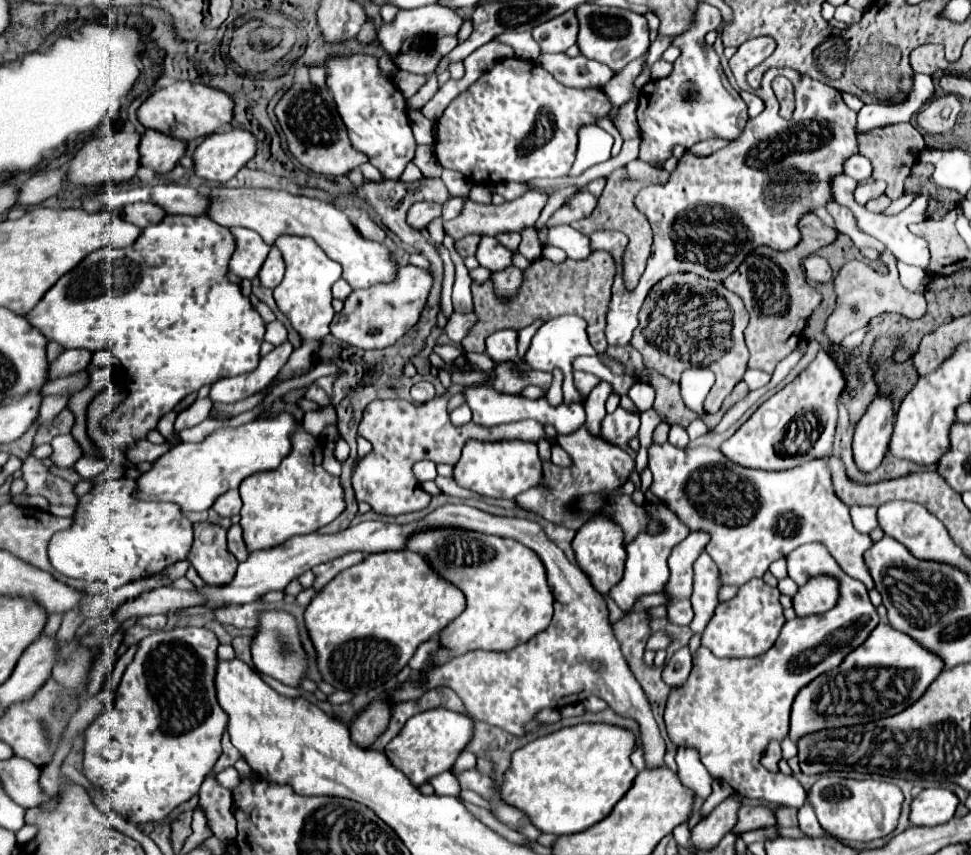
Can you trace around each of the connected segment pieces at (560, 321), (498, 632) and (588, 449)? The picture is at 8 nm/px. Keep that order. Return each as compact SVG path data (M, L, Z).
M563 315L563 317L555 317L547 323L543 323L539 327L539 331L535 333L529 351L525 353L525 363L535 369L535 371L553 371L555 367L559 367L565 375L565 379L569 381L569 391L563 391L565 401L581 401L579 391L575 391L573 387L573 369L571 369L571 361L577 355L597 355L597 351L591 347L589 339L587 339L587 331L585 331L587 323L585 319L577 317L577 315Z
M439 529L439 531L419 531L411 543L407 543L409 551L415 551L427 559L431 569L443 577L445 581L457 585L467 605L461 615L457 615L441 633L439 639L443 639L443 651L435 655L435 665L441 665L453 657L465 655L467 651L507 651L517 647L519 643L527 643L533 639L539 631L543 631L553 615L553 595L549 591L547 579L545 579L545 567L541 559L527 549L525 545L517 541L503 541L495 535L485 535L479 531L459 531L459 529Z
M587 425L579 427L579 431L573 431L569 435L557 435L557 443L571 455L573 467L571 469L559 469L553 463L543 463L543 473L545 473L545 487L535 487L529 489L521 495L517 495L517 503L535 515L541 515L543 519L555 523L555 525L565 525L569 529L579 529L591 515L571 515L567 505L581 497L583 493L595 493L595 491L615 491L619 485L627 481L627 475L635 467L635 461L619 447L611 445L603 437L591 435L587 431Z

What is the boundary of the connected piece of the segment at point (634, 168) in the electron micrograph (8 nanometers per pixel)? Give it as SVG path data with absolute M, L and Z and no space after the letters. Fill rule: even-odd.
M631 161L631 163L627 163L627 167L613 171L609 175L609 179L607 179L607 185L603 189L603 195L599 197L599 203L597 203L593 215L589 215L587 219L571 223L571 227L575 227L577 231L581 231L585 235L593 235L595 231L601 231L601 229L615 229L615 231L621 231L621 233L625 233L629 237L629 247L627 247L625 257L623 257L623 271L625 271L623 279L625 279L627 289L633 289L633 287L637 286L645 270L645 264L651 255L651 246L653 244L651 225L647 223L647 217L637 211L637 207L635 207L635 195L643 187L647 187L651 183L663 183L671 175L665 169L655 169L655 167L647 165L647 163L645 163L645 171L647 173L641 173L639 161Z

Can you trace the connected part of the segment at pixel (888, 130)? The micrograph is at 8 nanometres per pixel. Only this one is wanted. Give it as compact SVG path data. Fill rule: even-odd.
M897 123L897 125L887 125L883 129L873 129L869 133L857 135L857 143L859 143L859 153L867 155L867 159L871 159L873 177L883 179L891 185L889 199L901 197L903 195L903 183L909 177L911 167L917 163L917 159L911 159L911 155L907 155L907 149L909 147L919 147L919 149L925 147L921 133L915 127L911 127L909 123Z

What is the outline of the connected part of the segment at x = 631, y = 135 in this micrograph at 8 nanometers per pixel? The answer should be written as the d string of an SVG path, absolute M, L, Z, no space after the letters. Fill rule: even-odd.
M629 99L629 101L625 101L625 103L617 109L615 127L619 129L619 133L621 133L623 139L635 139L635 137L639 137L635 111L637 111L637 99Z

